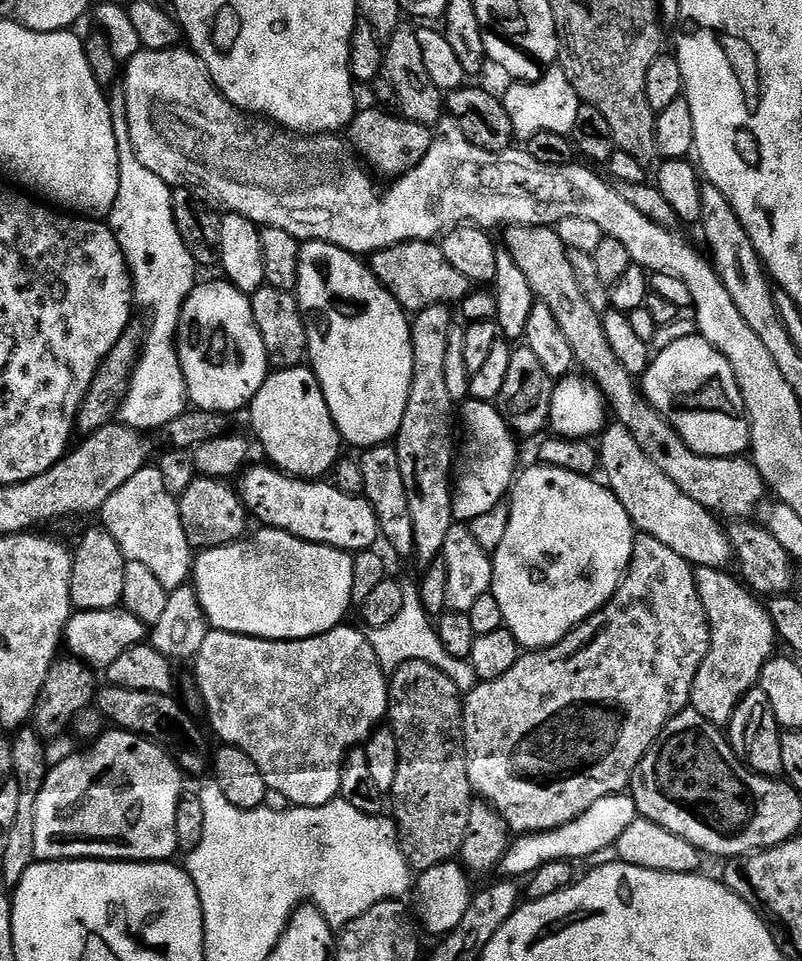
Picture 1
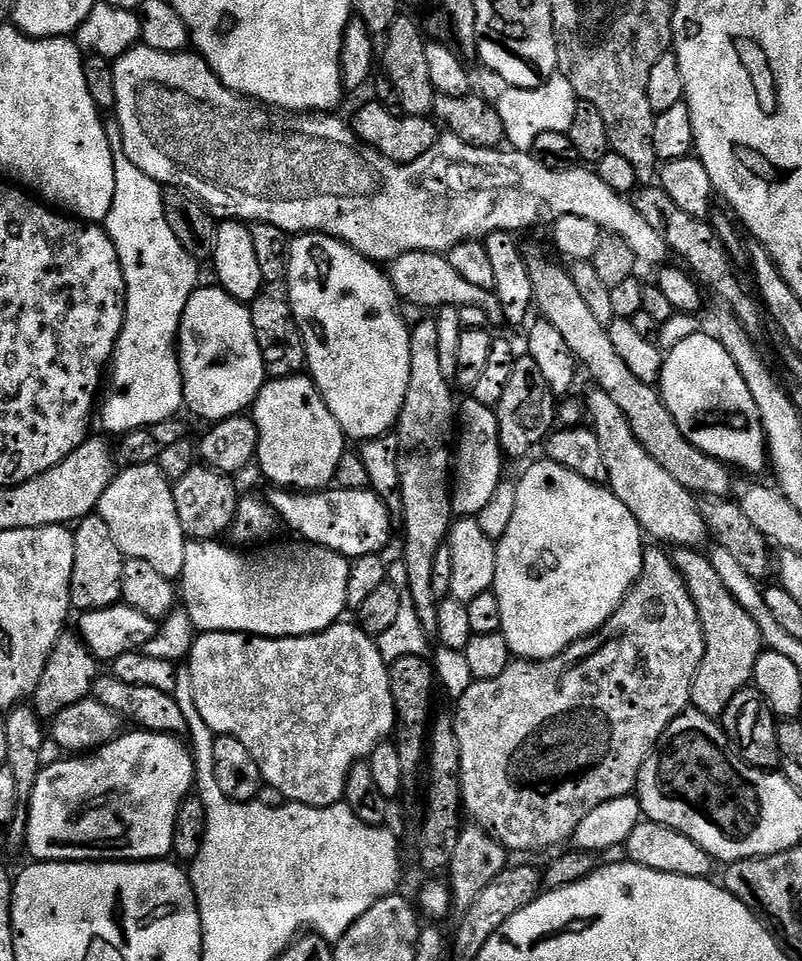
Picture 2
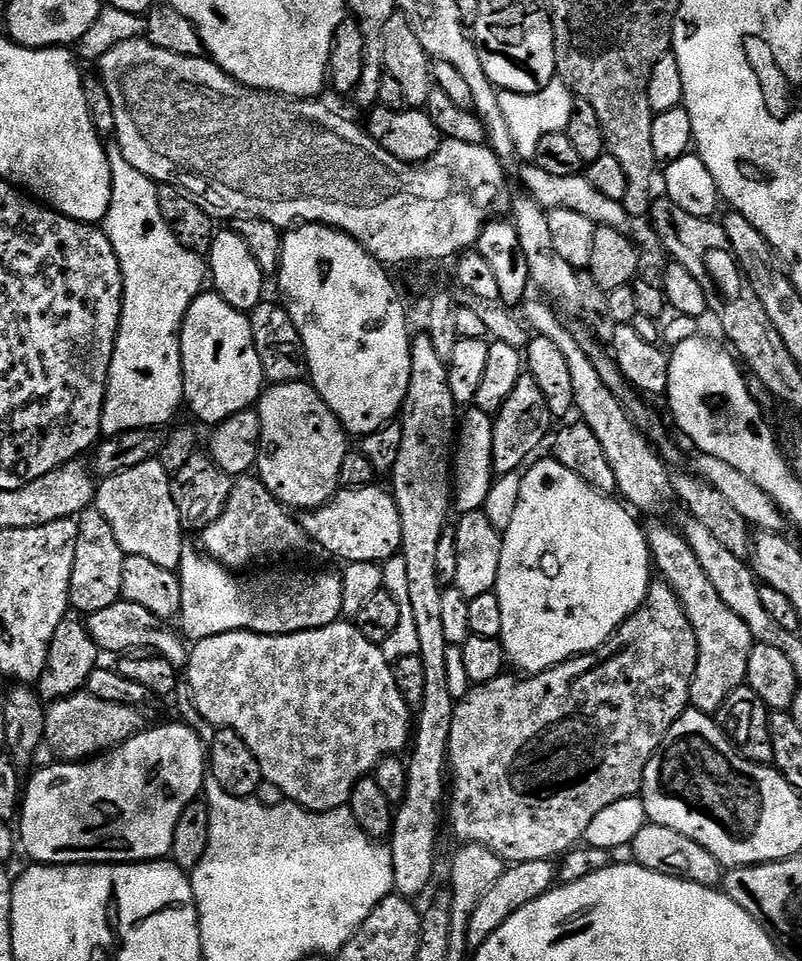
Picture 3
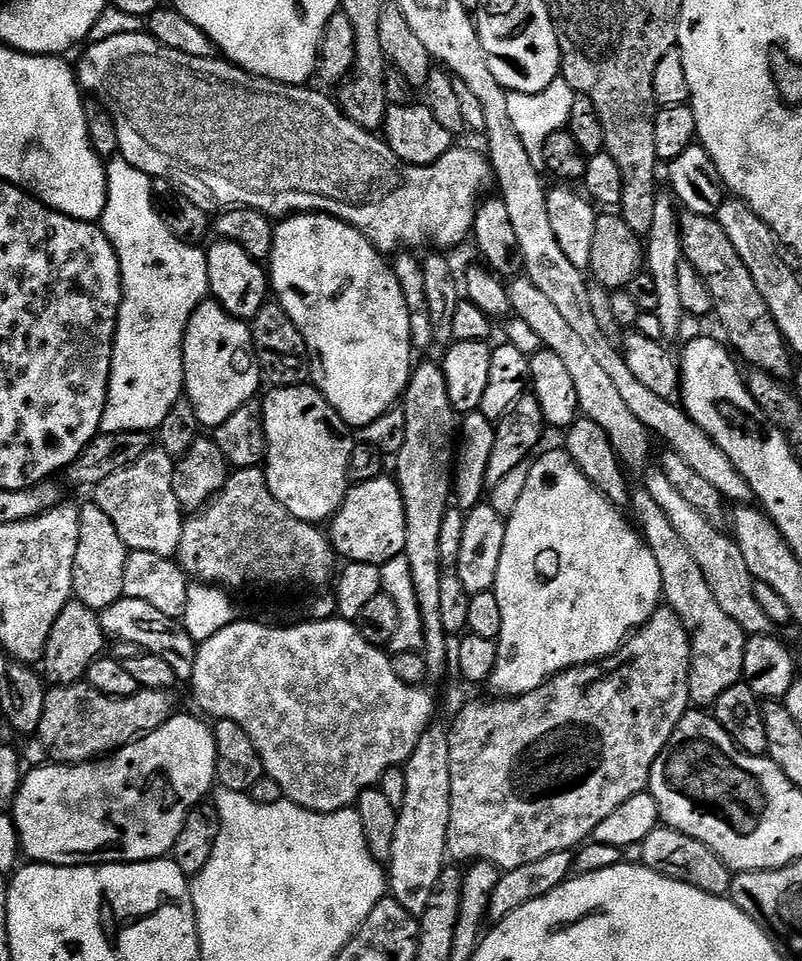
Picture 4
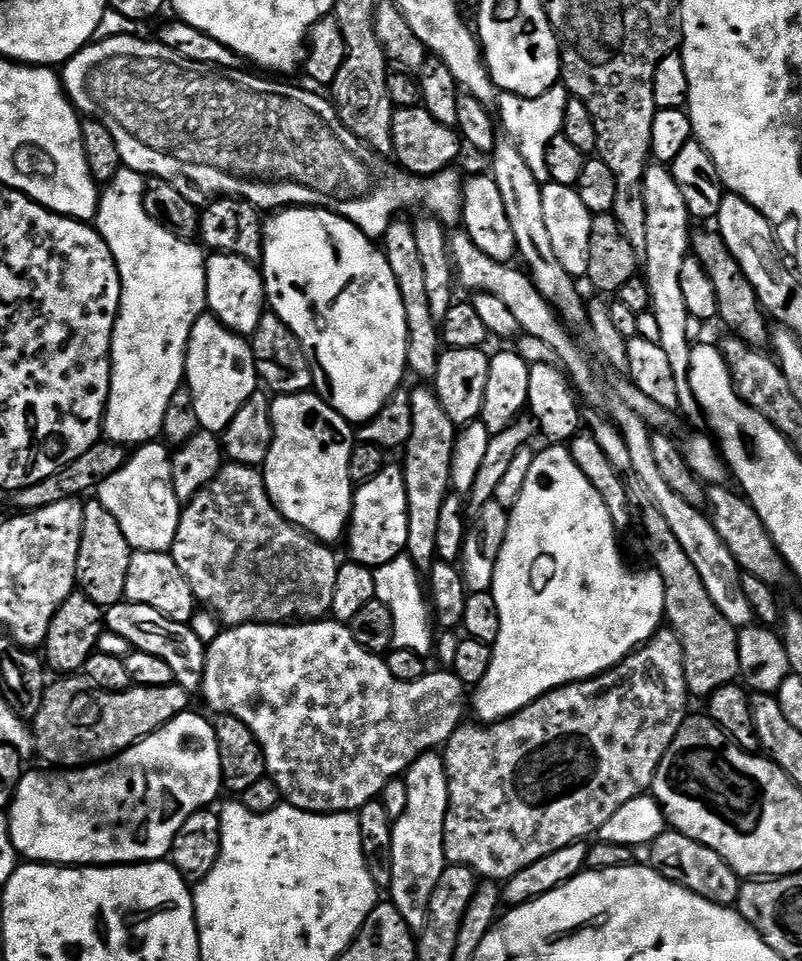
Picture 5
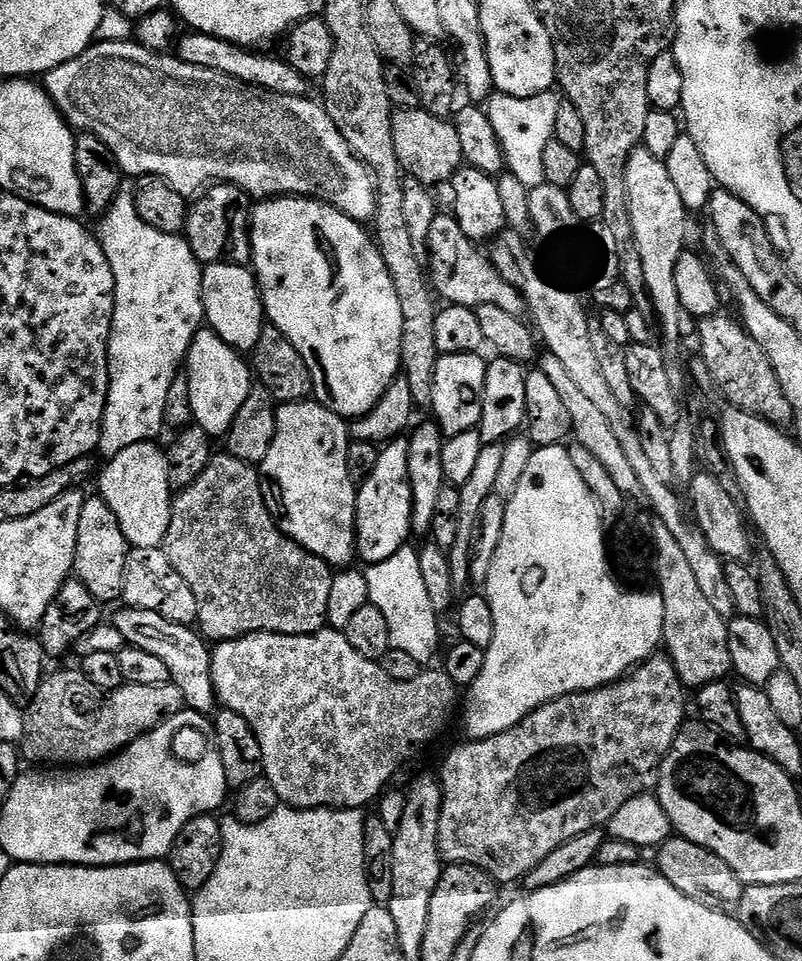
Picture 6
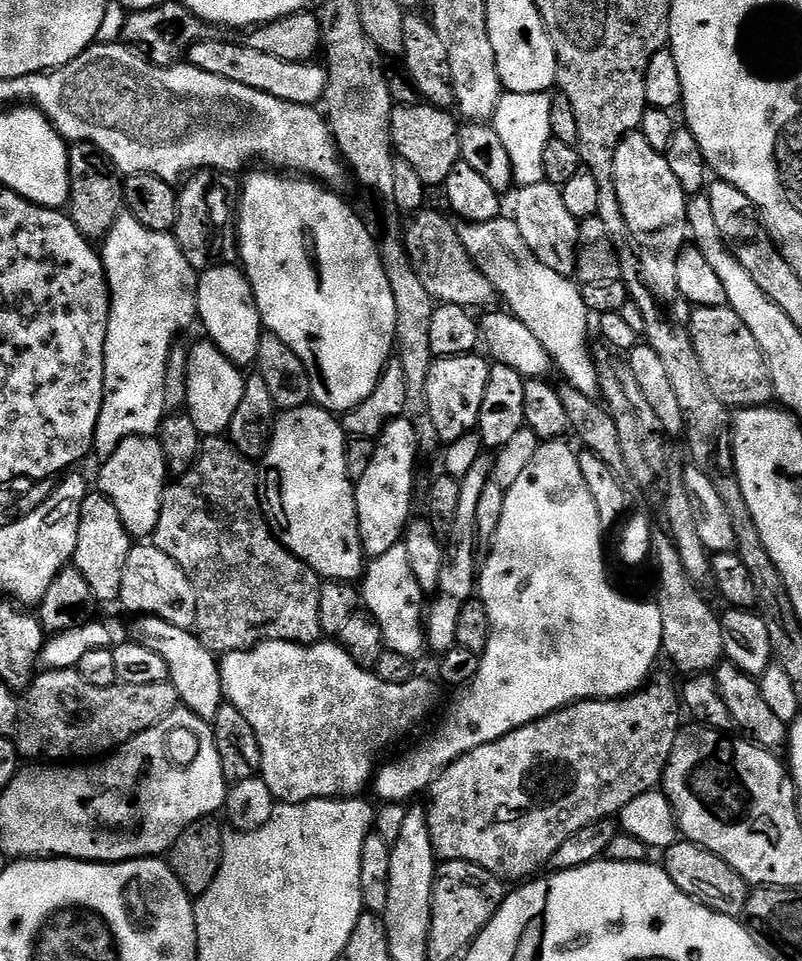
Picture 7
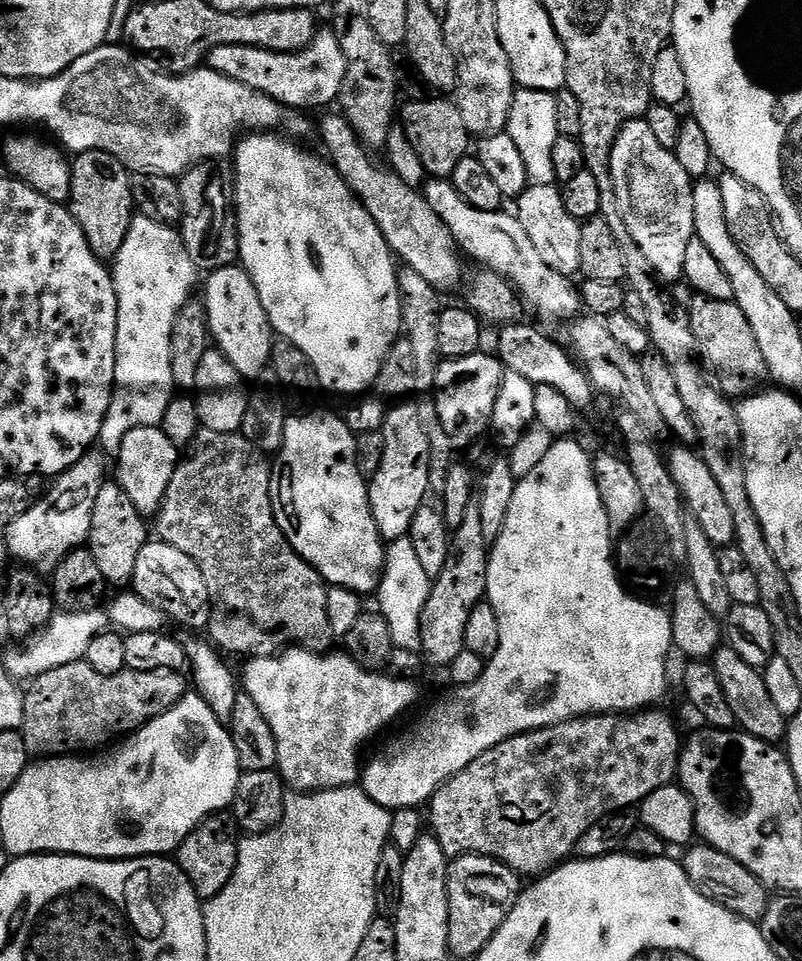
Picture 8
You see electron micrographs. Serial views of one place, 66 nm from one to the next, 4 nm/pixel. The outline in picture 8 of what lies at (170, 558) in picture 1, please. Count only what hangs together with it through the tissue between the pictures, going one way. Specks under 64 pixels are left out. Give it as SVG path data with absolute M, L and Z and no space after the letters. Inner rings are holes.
M163 427L130 430L115 457L115 483L126 490L126 498L134 502L134 506L145 518L155 517L160 511L162 498L166 496L166 486L170 486L170 478L174 478L174 470L181 459L181 449L176 448L170 438L166 438Z

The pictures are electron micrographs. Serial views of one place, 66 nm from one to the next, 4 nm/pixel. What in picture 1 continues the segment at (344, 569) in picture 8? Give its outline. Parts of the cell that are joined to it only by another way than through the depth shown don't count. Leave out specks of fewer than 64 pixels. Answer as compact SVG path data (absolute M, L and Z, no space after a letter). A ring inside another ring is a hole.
M311 367L276 368L269 371L258 394L252 400L252 428L268 455L267 463L277 472L301 480L324 478L341 459L342 441L326 406L322 386Z

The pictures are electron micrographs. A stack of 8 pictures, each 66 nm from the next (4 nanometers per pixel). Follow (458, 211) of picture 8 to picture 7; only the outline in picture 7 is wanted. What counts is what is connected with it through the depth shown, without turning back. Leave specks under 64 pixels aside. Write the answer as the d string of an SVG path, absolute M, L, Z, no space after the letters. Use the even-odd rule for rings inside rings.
M497 218L490 222L464 222L459 225L460 241L466 246L472 260L492 283L493 289L504 298L507 311L517 316L534 333L534 338L546 346L553 365L565 376L569 385L582 394L595 397L601 391L602 379L596 373L592 352L588 349L588 319L590 313L581 285L572 276L550 270L526 246L522 230L515 219Z

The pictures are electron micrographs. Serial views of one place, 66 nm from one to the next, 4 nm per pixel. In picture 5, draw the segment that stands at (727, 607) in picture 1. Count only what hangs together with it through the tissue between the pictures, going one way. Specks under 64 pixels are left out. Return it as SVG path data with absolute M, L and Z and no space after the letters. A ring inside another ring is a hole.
M645 503L644 536L648 539L648 552L652 555L654 570L664 583L664 614L667 627L678 634L684 655L686 670L686 686L693 697L707 698L714 690L733 683L740 676L738 662L738 630L726 618L722 618L722 610L710 602L710 594L706 594L706 586L702 586L702 578L698 578L698 570L694 570L694 562L686 558L686 550L678 546L678 538L670 534L666 526L666 518L662 518L662 510Z

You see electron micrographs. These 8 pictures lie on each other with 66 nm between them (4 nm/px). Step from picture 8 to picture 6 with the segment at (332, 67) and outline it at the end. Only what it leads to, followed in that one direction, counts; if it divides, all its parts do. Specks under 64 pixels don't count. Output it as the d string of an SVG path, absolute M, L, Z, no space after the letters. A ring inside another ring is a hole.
M195 30L187 33L189 36L181 35L175 45L175 55L182 62L190 66L202 66L206 70L218 70L227 76L238 78L238 82L246 82L258 86L262 90L270 90L274 94L290 94L291 96L308 96L310 81L294 70L294 66L287 59L275 60L272 56L263 56L260 50L242 44L232 44L217 36L211 36L205 32Z

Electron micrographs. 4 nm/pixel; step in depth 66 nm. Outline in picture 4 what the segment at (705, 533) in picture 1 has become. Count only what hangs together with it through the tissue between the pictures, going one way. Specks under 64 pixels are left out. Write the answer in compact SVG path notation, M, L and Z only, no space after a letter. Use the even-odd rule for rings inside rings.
M516 278L509 284L512 285L507 285L506 291L511 311L516 318L526 322L534 330L543 347L549 348L551 352L558 354L558 358L562 358L562 363L565 364L566 371L574 382L574 394L578 398L583 419L598 422L598 426L606 430L606 438L610 438L621 464L629 469L638 467L648 456L648 440L650 441L648 428L642 426L638 418L634 418L626 402L619 397L618 390L614 390L614 382L606 378L606 370L602 370L602 366L578 339L578 334L574 334L574 330L567 325L562 314L546 299L546 294L542 294L542 290L538 290L538 286L534 286L534 282L527 278Z

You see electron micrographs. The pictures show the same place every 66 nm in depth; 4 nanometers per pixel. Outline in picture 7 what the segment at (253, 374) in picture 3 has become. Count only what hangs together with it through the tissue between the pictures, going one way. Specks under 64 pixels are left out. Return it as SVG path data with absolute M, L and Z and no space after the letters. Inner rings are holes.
M201 339L201 344L191 345L187 358L188 403L187 411L205 437L227 433L230 422L244 397L245 373L211 340Z

